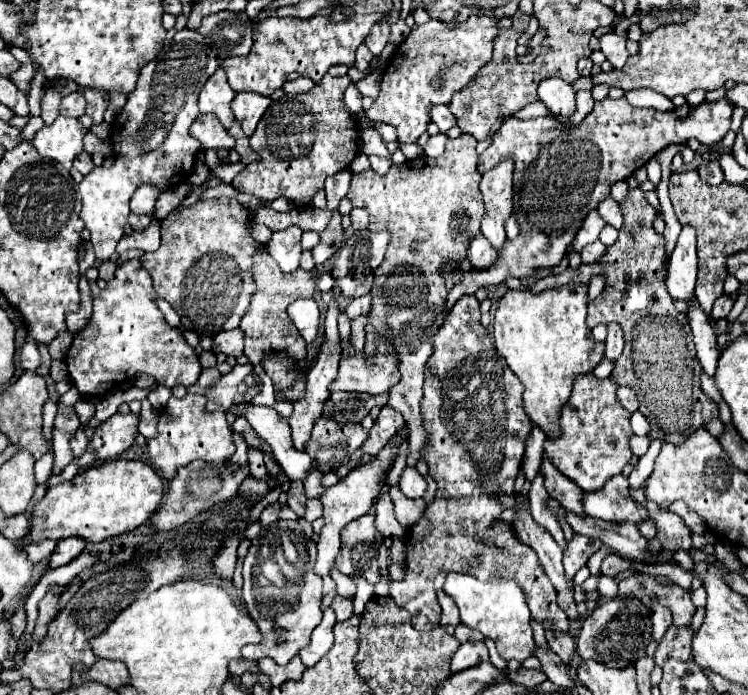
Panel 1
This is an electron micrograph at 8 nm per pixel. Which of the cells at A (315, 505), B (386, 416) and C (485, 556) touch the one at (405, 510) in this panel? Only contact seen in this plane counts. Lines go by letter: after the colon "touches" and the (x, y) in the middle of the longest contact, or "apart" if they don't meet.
A: apart
B: apart
C: touches (419, 517)

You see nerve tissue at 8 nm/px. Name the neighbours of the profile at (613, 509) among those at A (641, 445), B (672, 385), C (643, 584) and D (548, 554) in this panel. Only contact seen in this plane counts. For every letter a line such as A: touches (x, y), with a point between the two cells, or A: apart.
A: apart
B: apart
C: apart
D: apart

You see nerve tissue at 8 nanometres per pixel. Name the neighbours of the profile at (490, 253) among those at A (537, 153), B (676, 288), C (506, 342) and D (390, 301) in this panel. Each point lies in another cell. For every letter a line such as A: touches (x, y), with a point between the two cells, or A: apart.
A: touches (489, 265)
B: apart
C: apart
D: touches (468, 248)

